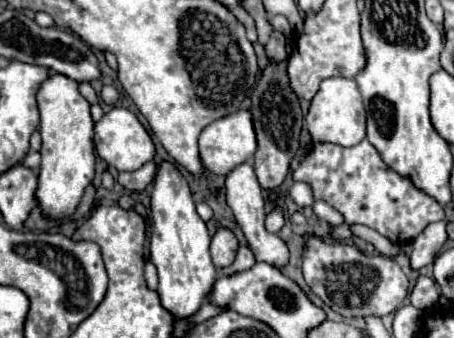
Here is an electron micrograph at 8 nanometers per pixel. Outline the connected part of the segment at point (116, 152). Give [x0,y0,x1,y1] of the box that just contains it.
[94,107,154,171]

